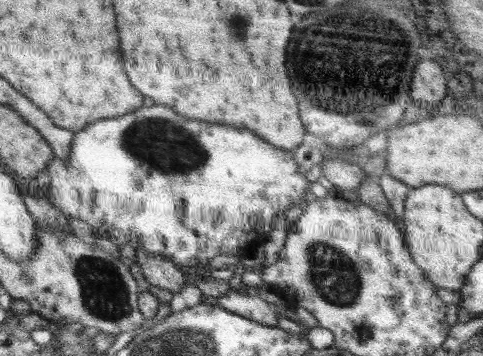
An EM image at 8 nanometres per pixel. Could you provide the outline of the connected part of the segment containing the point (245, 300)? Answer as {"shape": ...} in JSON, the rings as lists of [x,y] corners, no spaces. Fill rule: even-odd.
{"shape":[[[230,288],[228,293],[217,299],[217,305],[252,321],[267,326],[277,326],[278,314],[275,308],[258,295],[244,295]]]}

